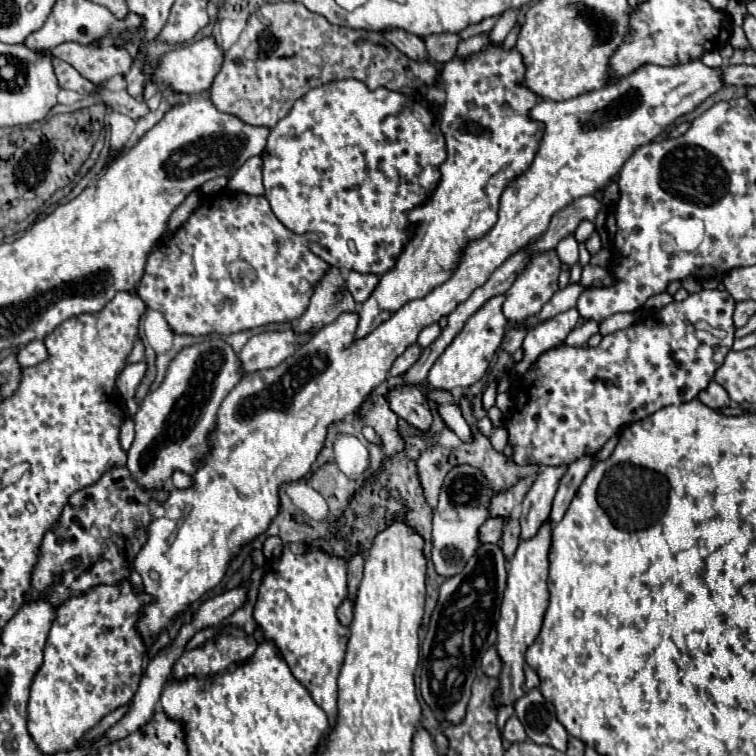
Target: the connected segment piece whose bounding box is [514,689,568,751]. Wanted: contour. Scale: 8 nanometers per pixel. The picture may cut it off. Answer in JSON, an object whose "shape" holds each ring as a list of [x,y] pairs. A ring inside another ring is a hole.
{"shape":[[[532,689],[524,693],[514,703],[514,711],[522,727],[526,729],[526,735],[530,741],[540,745],[552,745],[554,749],[566,751],[568,731],[556,719],[554,705],[544,699],[540,689]]]}

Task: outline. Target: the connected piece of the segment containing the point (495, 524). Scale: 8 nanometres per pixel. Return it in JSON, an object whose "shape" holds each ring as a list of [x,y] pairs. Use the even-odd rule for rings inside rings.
{"shape":[[[490,517],[482,527],[480,527],[480,541],[482,543],[498,543],[502,537],[502,531],[508,523],[508,517]]]}

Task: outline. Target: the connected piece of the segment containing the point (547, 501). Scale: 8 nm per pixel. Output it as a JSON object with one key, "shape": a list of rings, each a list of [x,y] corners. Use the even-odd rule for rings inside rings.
{"shape":[[[566,465],[560,467],[542,467],[538,477],[534,479],[532,487],[528,489],[524,501],[522,501],[522,517],[520,527],[522,535],[520,539],[530,539],[536,535],[540,525],[550,517],[552,499],[556,495],[558,483],[566,471]]]}

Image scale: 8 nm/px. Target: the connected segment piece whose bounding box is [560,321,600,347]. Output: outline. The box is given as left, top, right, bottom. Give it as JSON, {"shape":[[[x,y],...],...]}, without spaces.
{"shape":[[[586,321],[584,325],[576,327],[576,329],[566,337],[566,341],[564,341],[564,343],[560,343],[560,345],[584,347],[584,345],[586,345],[586,341],[588,341],[594,333],[598,333],[598,325],[600,325],[600,323],[596,323],[596,321]]]}

